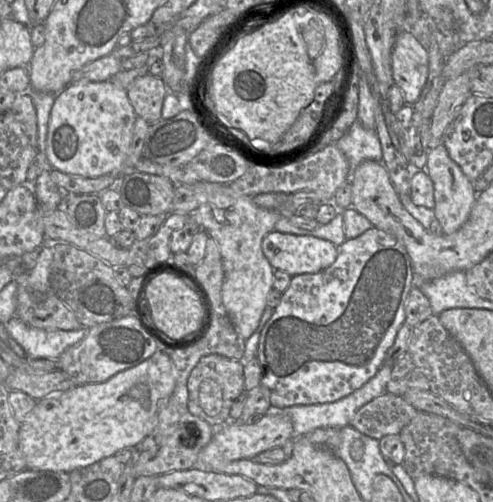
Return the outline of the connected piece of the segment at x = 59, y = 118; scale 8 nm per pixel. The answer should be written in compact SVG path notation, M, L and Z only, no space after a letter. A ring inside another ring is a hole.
M109 80L70 83L56 94L50 111L47 160L54 169L67 174L84 177L109 174L127 157L136 118L127 89Z

